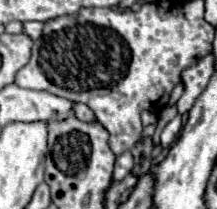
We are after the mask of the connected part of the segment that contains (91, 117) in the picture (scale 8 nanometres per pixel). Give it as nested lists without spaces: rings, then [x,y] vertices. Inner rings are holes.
[[[76,103],[74,105],[74,115],[80,119],[80,121],[86,121],[86,123],[96,123],[96,115],[82,103]]]

